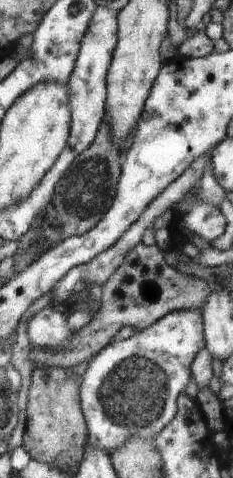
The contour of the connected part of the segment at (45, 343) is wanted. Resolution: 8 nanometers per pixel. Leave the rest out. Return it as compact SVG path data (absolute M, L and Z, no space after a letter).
M47 306L28 320L28 337L33 347L64 348L65 341L74 336L67 323L68 317L53 306Z

